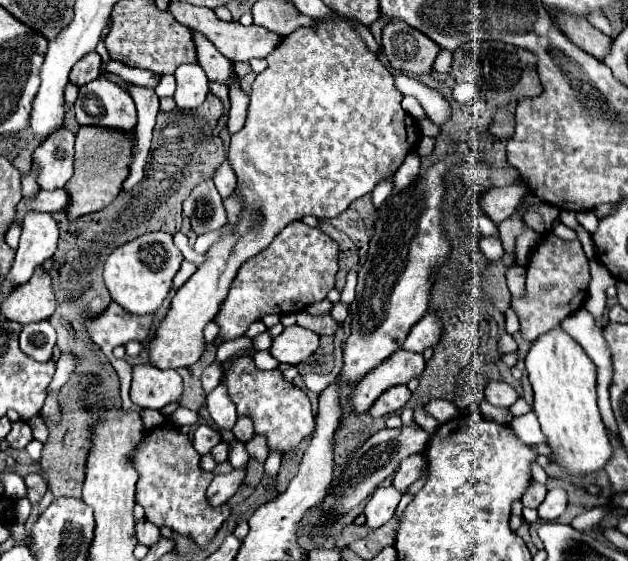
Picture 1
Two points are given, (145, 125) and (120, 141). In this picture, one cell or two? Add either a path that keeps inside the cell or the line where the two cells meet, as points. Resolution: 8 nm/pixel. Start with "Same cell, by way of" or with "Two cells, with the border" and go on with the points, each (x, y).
Two cells, with the border (123, 190), (124, 181), (126, 181), (128, 175), (130, 174), (130, 165), (133, 163), (135, 157), (135, 130)

